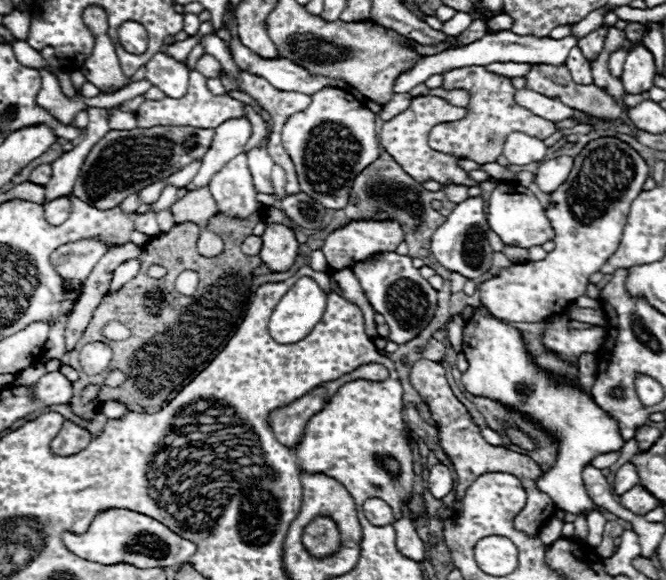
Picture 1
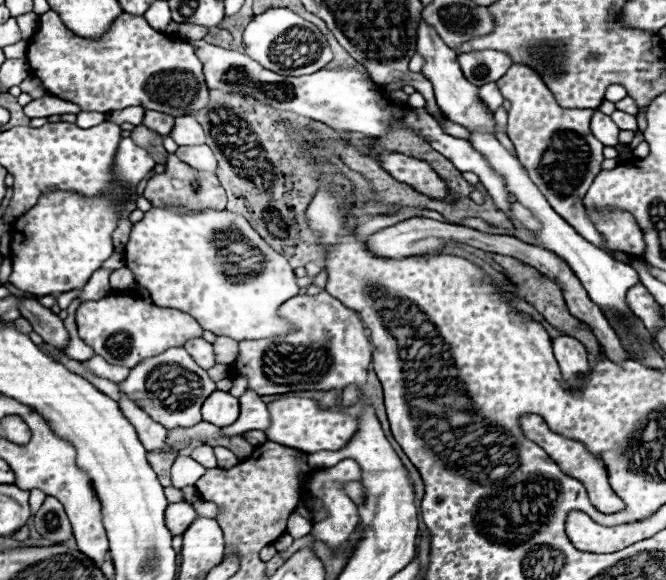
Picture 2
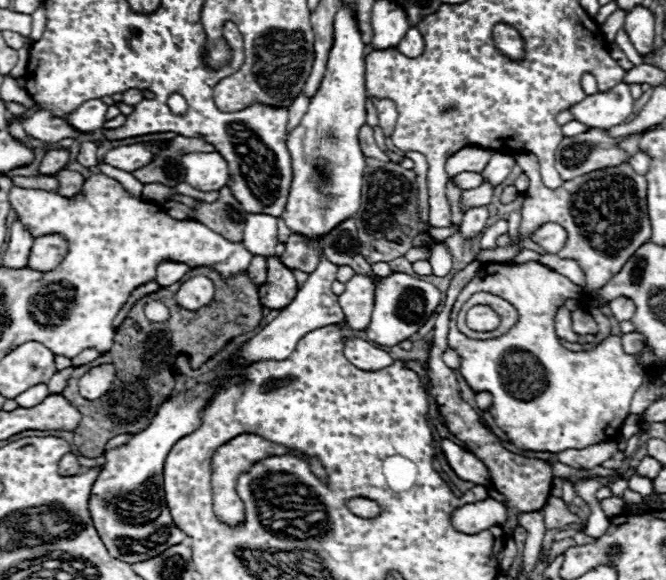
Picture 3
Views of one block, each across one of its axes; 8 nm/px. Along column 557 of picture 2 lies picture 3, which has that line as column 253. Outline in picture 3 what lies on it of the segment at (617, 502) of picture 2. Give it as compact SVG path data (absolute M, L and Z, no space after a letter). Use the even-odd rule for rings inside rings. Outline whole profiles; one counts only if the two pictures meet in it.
M240 434L236 438L230 440L230 444L224 444L222 448L218 448L212 456L212 486L214 486L214 512L220 516L220 520L224 520L226 524L238 524L244 520L244 508L240 498L236 496L236 478L242 470L248 470L250 464L266 458L266 456L282 456L282 454L296 454L300 456L298 450L274 444L274 442L266 442L262 436L258 434Z

